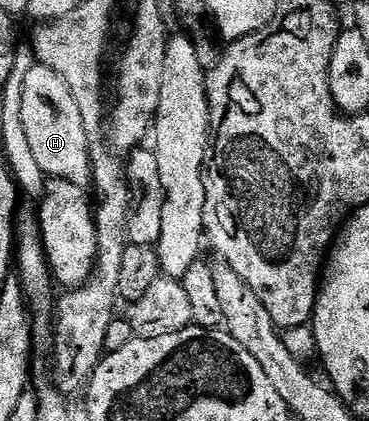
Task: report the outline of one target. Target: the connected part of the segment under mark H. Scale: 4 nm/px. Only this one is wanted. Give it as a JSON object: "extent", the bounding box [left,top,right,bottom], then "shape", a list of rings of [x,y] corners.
{"extent":[23,62,93,189],"shape":[[[38,62],[27,72],[24,81],[23,124],[30,149],[46,177],[68,180],[85,189],[92,185],[93,164],[78,101],[61,74]]]}

